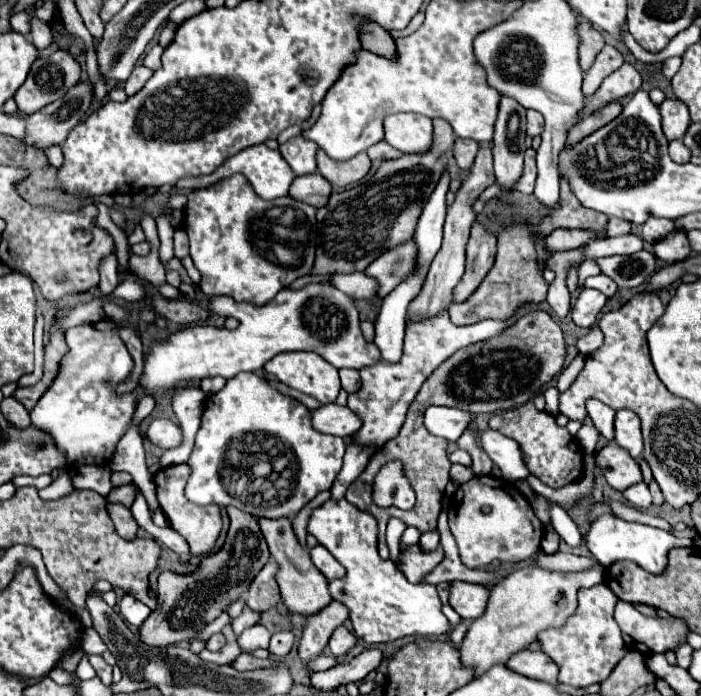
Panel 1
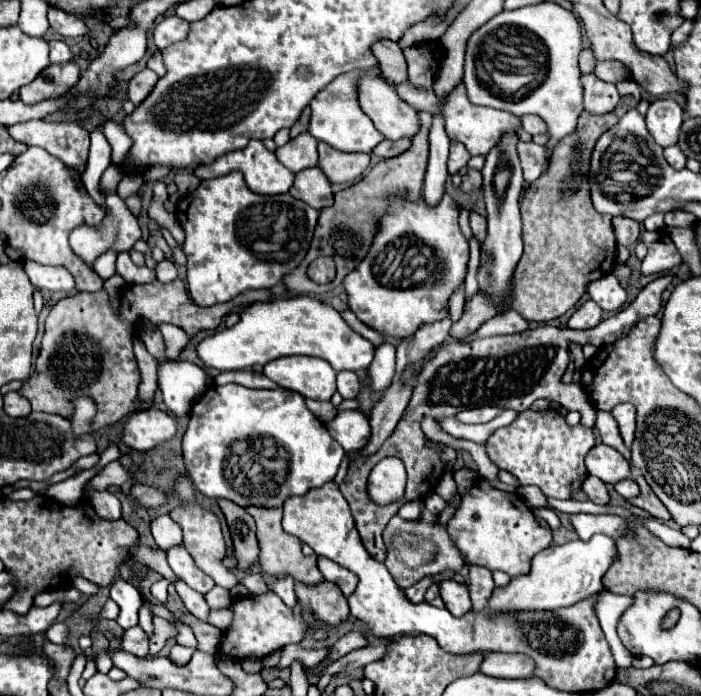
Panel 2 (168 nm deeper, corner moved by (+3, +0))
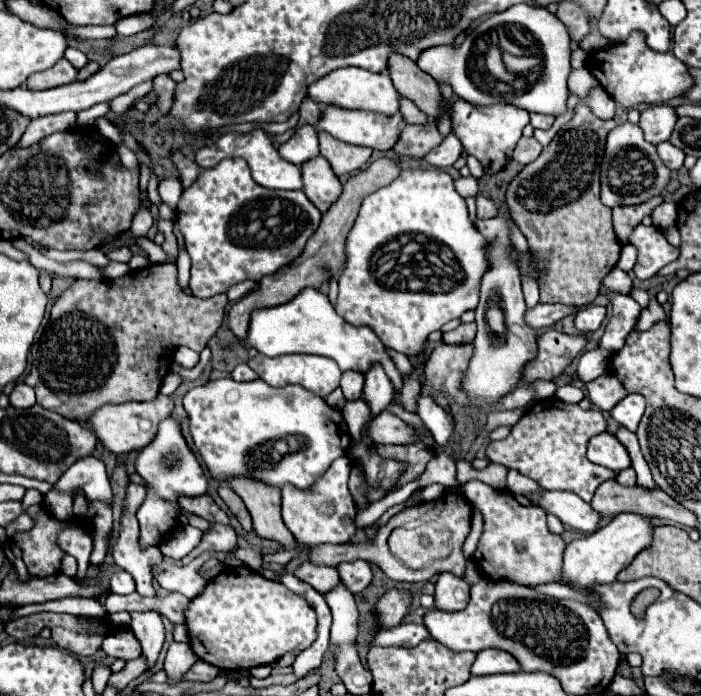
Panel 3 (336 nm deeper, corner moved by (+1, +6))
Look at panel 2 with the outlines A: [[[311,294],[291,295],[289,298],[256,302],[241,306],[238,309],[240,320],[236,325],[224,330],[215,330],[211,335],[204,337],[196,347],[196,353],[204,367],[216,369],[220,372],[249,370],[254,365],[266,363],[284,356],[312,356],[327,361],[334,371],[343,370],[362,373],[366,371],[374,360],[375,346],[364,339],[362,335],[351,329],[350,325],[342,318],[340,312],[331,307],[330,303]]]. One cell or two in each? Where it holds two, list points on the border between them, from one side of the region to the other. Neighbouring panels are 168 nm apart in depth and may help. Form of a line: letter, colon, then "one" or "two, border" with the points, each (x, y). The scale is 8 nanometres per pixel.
A: one

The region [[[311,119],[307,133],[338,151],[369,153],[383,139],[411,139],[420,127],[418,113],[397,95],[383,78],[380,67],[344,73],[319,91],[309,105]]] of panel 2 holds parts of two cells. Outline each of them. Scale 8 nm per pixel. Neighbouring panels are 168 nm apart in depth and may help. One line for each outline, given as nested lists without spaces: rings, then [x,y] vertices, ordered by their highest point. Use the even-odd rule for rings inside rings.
[[[380,67],[371,70],[355,70],[344,73],[332,80],[332,83],[319,91],[310,103],[311,119],[307,133],[318,141],[323,141],[338,151],[345,153],[369,153],[384,139],[376,129],[372,119],[364,113],[358,102],[358,83],[365,76],[383,78]]]
[[[365,76],[358,83],[358,102],[364,113],[374,123],[384,139],[395,141],[400,139],[411,139],[416,135],[420,127],[418,113],[408,103],[405,103],[397,95],[391,85],[384,78]]]

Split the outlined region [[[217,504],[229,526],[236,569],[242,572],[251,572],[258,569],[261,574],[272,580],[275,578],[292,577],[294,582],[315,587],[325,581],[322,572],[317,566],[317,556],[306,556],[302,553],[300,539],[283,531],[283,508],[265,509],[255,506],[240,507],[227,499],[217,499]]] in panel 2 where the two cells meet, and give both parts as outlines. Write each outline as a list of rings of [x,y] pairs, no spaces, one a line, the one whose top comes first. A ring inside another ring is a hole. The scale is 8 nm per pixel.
[[[217,499],[217,504],[229,526],[236,569],[242,572],[251,572],[258,567],[260,558],[260,545],[257,538],[257,529],[252,516],[246,508],[228,502],[227,499]]]
[[[255,506],[245,507],[247,513],[253,517],[257,529],[257,538],[260,545],[258,571],[272,580],[275,578],[292,577],[294,582],[315,587],[325,581],[322,572],[317,566],[317,556],[306,556],[302,553],[300,539],[283,531],[283,508],[265,509]]]

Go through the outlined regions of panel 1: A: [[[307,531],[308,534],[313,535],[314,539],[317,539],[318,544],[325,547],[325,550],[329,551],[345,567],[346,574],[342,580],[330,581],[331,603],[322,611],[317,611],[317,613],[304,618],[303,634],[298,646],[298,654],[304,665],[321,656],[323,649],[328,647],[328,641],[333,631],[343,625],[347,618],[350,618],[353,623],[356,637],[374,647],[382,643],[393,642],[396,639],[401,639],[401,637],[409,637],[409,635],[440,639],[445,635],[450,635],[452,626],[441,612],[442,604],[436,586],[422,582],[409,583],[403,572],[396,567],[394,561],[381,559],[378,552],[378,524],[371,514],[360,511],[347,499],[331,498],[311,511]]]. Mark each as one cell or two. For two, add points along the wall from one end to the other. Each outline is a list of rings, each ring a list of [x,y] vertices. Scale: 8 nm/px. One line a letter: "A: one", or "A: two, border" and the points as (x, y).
A: two, border (332, 600), (340, 601), (348, 609), (350, 617)

